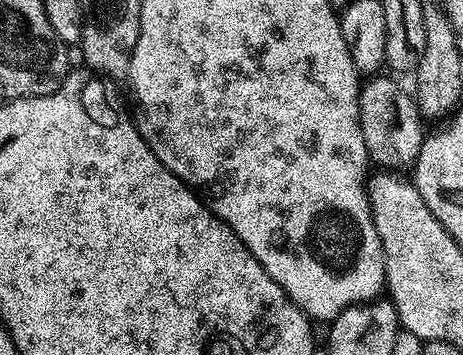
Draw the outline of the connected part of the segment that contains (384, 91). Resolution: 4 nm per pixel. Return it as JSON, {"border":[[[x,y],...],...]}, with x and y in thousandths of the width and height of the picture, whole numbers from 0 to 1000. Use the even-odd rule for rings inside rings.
{"border":[[[808,211],[799,228],[780,242],[773,265],[773,299],[778,301],[778,369],[786,380],[790,437],[801,456],[812,454],[814,468],[838,482],[868,482],[892,468],[894,451],[911,411],[916,383],[916,332],[903,313],[892,270],[886,273],[849,228],[853,220]]]}

